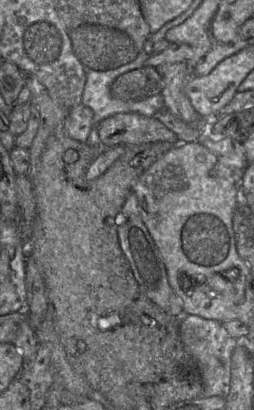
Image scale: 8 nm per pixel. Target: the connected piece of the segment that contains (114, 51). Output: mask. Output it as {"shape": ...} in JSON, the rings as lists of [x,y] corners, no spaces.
{"shape":[[[84,24],[69,31],[72,49],[86,69],[106,71],[132,62],[138,55],[132,39],[122,31]]]}

